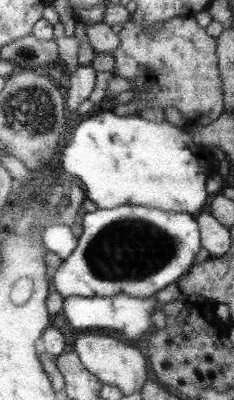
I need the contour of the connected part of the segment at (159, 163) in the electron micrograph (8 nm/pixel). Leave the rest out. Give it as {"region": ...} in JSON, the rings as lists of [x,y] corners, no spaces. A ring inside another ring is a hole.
{"region":[[[109,110],[82,120],[74,128],[72,139],[62,148],[60,162],[64,173],[71,177],[76,176],[84,184],[84,196],[92,201],[97,209],[109,210],[130,205],[193,214],[200,210],[206,198],[210,198],[204,192],[204,182],[212,168],[210,160],[196,158],[204,158],[202,148],[194,146],[186,132],[180,132],[168,122],[146,122],[136,114],[122,117]]]}

